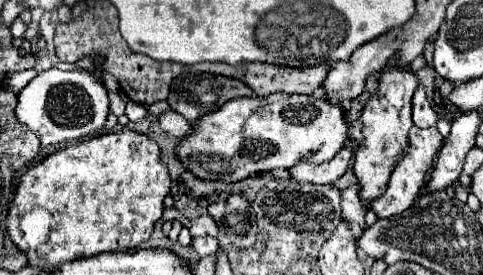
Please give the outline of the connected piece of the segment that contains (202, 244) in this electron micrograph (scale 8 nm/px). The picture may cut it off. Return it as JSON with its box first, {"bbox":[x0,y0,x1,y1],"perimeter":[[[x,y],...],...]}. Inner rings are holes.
{"bbox":[193,236,217,258],"perimeter":[[[201,236],[201,238],[193,238],[193,248],[195,252],[203,258],[203,256],[211,256],[217,252],[217,240],[211,236]]]}

